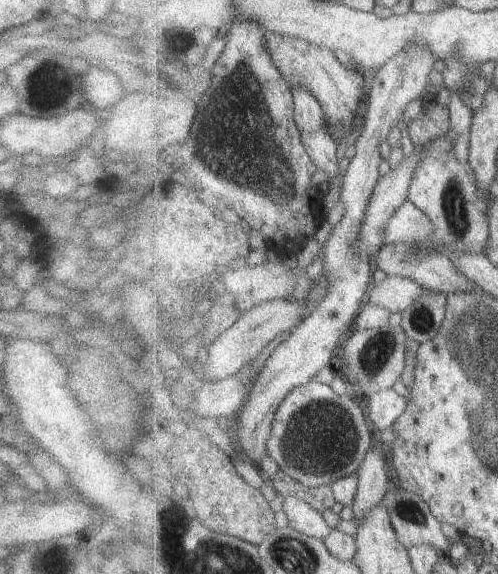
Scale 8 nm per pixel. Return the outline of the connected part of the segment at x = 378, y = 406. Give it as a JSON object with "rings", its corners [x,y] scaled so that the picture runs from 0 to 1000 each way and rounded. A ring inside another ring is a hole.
{"rings":[[[773,678],[741,692],[741,721],[755,746],[775,749],[819,716],[821,699],[791,678]]]}

